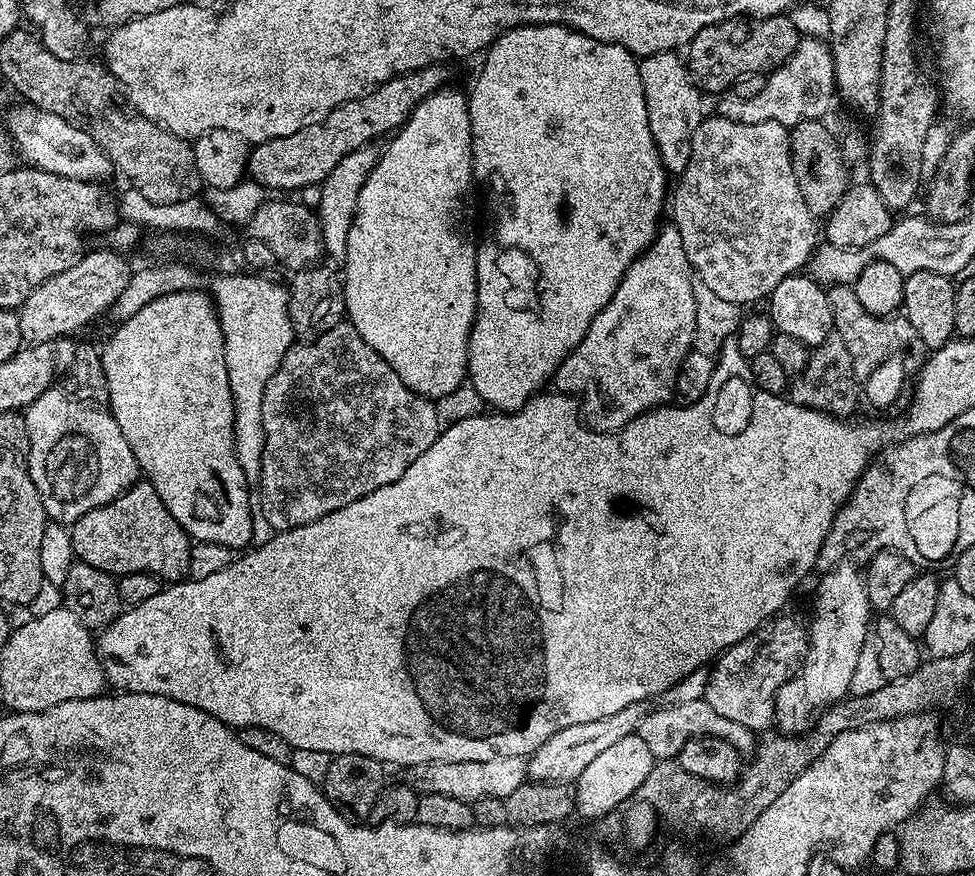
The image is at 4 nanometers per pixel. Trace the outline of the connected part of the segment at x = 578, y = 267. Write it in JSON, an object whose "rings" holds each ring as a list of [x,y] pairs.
{"rings":[[[524,24],[520,28],[509,28],[493,44],[488,45],[482,59],[484,59],[484,65],[481,66],[480,73],[477,74],[476,81],[472,84],[472,92],[469,91],[467,93],[468,117],[470,118],[470,126],[472,127],[472,175],[477,185],[488,184],[488,204],[492,207],[493,220],[492,229],[489,230],[488,237],[485,238],[484,244],[482,240],[482,243],[476,250],[476,317],[472,323],[472,332],[468,336],[467,379],[474,386],[474,390],[478,390],[478,394],[482,394],[485,405],[489,409],[498,412],[517,412],[522,405],[545,387],[544,379],[547,376],[549,379],[550,374],[555,373],[557,366],[575,350],[578,342],[582,342],[582,338],[586,338],[586,330],[590,330],[592,319],[610,302],[614,290],[618,290],[620,280],[628,267],[635,262],[637,256],[645,248],[652,245],[652,241],[655,240],[656,233],[662,224],[660,215],[663,212],[665,215],[666,212],[666,197],[670,192],[670,176],[662,166],[662,158],[658,154],[658,146],[654,142],[654,134],[650,134],[650,122],[646,114],[646,98],[642,90],[640,65],[637,57],[633,56],[631,52],[626,51],[622,46],[595,40],[586,34],[576,32],[573,28],[567,28],[564,24]]]}

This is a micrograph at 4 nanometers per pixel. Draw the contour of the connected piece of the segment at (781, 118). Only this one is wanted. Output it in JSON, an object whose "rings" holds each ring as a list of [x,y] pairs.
{"rings":[[[801,39],[790,59],[767,73],[765,80],[768,81],[745,100],[722,101],[718,115],[730,118],[730,122],[778,122],[791,126],[807,120],[824,120],[832,104],[832,96],[834,100],[837,95],[834,58],[831,48],[823,39]]]}

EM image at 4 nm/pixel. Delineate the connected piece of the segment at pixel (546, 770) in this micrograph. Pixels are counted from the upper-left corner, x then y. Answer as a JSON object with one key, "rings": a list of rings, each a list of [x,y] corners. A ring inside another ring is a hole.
{"rings":[[[647,700],[634,702],[626,706],[626,710],[618,710],[618,714],[610,714],[606,718],[597,718],[594,722],[574,722],[574,726],[566,726],[558,730],[558,734],[550,734],[538,750],[527,757],[528,774],[533,781],[548,781],[551,784],[571,785],[598,754],[603,754],[609,746],[614,746],[618,738],[626,738],[637,731],[642,718],[650,711]]]}

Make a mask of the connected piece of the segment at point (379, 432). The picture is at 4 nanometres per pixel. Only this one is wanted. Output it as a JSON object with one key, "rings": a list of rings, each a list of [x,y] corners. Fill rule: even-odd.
{"rings":[[[347,322],[334,325],[330,330],[326,330],[326,334],[313,340],[293,343],[292,348],[286,350],[278,370],[274,370],[270,382],[266,382],[266,394],[262,394],[262,426],[264,427],[264,449],[262,450],[262,474],[258,485],[258,491],[260,491],[258,512],[259,515],[260,512],[264,515],[264,520],[272,527],[273,533],[306,526],[334,510],[342,510],[342,506],[350,506],[350,502],[354,502],[382,486],[393,484],[406,470],[406,466],[410,466],[414,462],[414,458],[426,454],[426,450],[430,450],[430,446],[434,446],[434,442],[440,437],[442,431],[435,403],[428,397],[418,396],[409,390],[402,382],[402,378],[398,378],[395,370],[373,348],[366,346],[366,342],[360,337],[358,330],[354,330],[354,326]]]}

